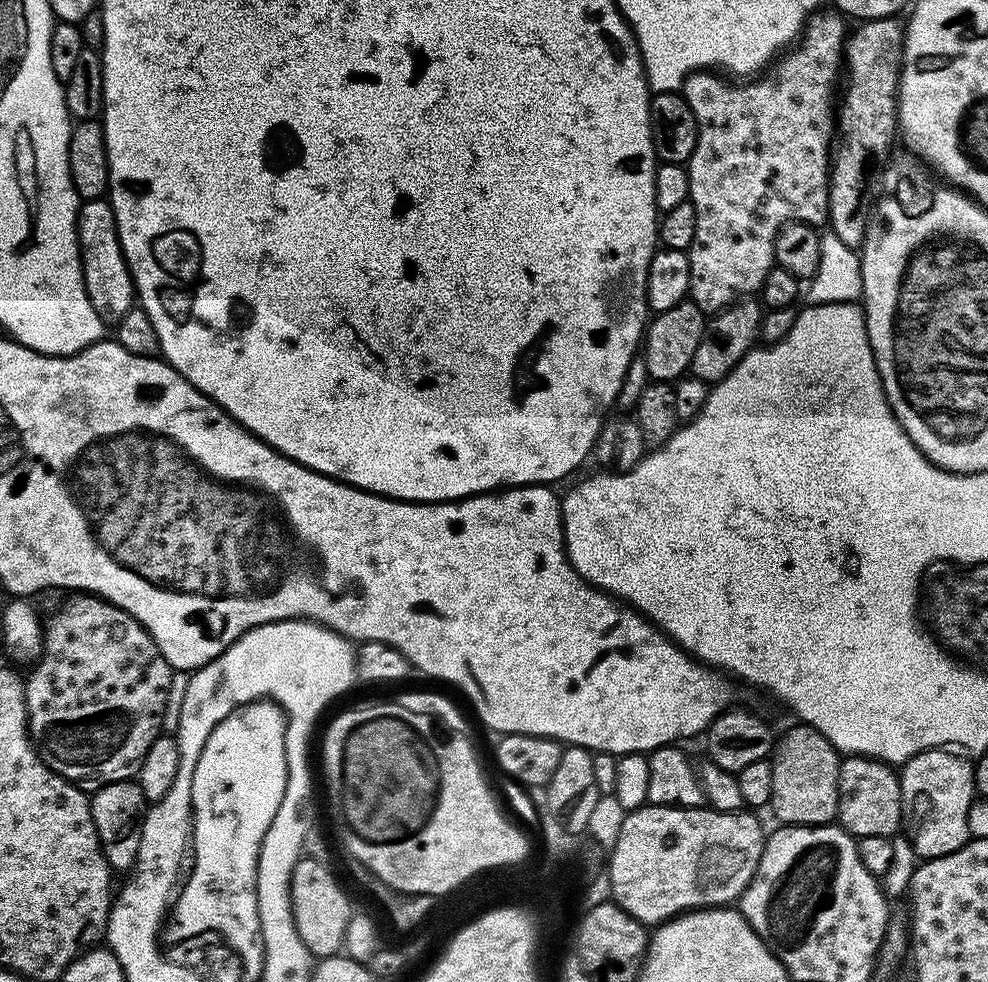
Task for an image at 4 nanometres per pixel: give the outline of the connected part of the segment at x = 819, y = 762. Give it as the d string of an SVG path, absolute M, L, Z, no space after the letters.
M800 722L777 739L771 756L773 785L770 812L786 826L821 827L836 817L841 755L817 728Z

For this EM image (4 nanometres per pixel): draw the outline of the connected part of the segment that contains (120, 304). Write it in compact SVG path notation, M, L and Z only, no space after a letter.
M107 199L86 200L80 205L80 213L76 219L76 237L80 240L80 265L84 268L84 289L90 298L90 306L106 322L121 320L137 303L136 285L132 282L132 275L124 255L120 249L120 239L116 233L114 210Z

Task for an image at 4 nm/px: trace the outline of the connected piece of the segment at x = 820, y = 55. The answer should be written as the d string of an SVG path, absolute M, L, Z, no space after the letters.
M820 10L809 16L798 43L775 65L775 68L777 67L776 72L769 71L759 78L752 78L747 82L740 83L733 82L731 79L725 78L723 75L717 74L712 70L692 72L684 79L682 95L686 98L690 110L694 110L694 118L698 122L698 146L694 146L694 154L689 158L686 165L688 181L690 182L688 198L692 201L692 205L696 211L694 242L691 248L687 249L688 261L690 262L690 286L688 287L688 291L690 293L690 299L705 314L720 312L723 308L728 308L732 304L735 304L737 300L751 297L763 289L766 274L773 268L776 258L776 236L785 224L791 224L793 222L813 226L821 226L820 224L824 226L828 224L828 174L830 171L830 149L834 144L834 93L837 91L838 77L842 72L844 42L846 39L844 23L846 23L846 20L843 15L837 14L835 11L832 11L833 13L824 11Z

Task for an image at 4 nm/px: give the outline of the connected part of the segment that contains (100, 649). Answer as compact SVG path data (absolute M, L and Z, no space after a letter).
M72 594L68 601L57 612L52 612L43 621L43 648L38 660L31 665L24 682L24 701L28 711L28 735L40 760L50 770L54 770L62 778L66 778L69 784L76 785L85 793L97 792L102 786L133 779L139 773L142 766L142 758L146 758L146 750L161 735L163 726L163 714L167 706L167 695L170 694L171 678L174 669L162 658L154 638L139 624L129 612L109 604L98 596L91 594Z

